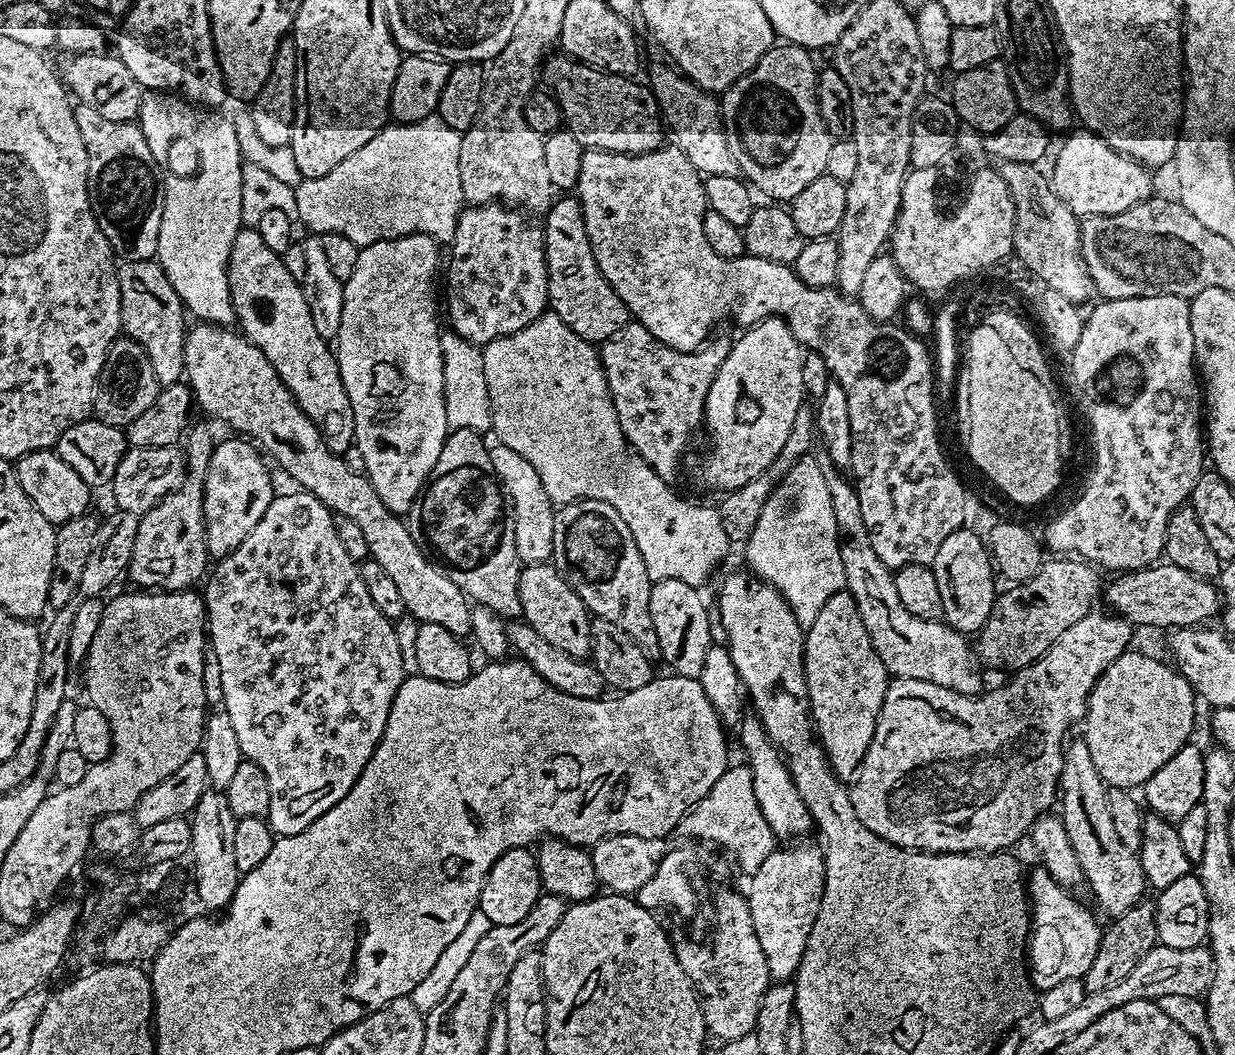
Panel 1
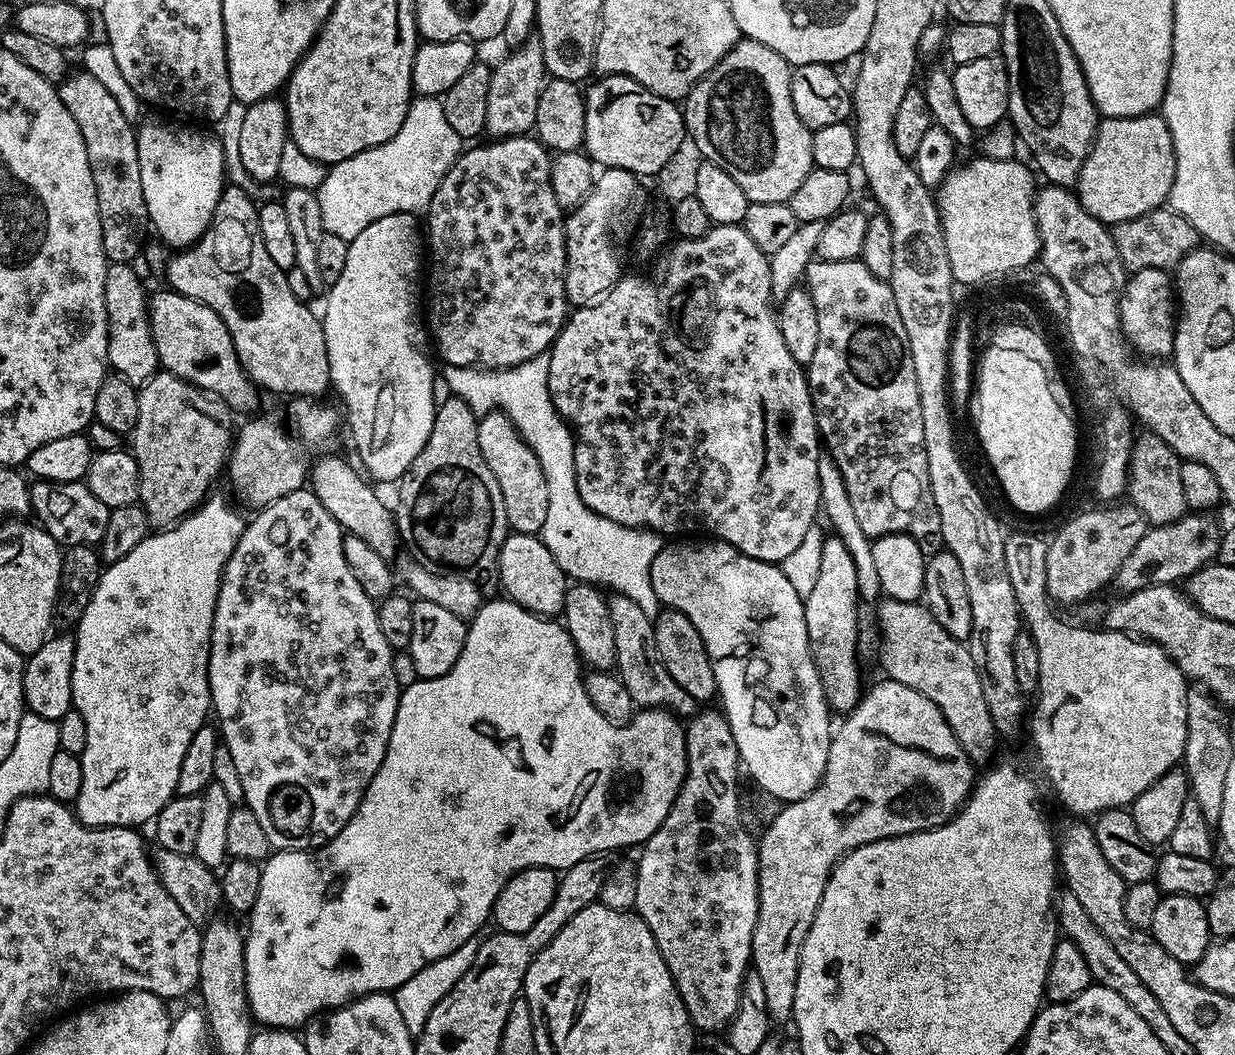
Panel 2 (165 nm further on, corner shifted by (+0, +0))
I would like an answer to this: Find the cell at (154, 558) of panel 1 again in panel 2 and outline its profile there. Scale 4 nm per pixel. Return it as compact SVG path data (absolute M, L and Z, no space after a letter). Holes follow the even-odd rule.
M165 370L157 371L145 384L139 385L138 418L132 427L130 451L140 467L139 505L148 515L149 525L171 526L180 523L189 512L195 512L204 503L216 475L225 471L228 454L234 439L234 412L226 402L212 392L192 384Z

